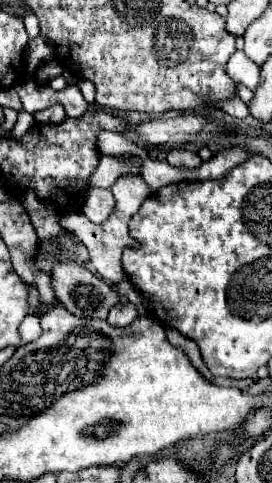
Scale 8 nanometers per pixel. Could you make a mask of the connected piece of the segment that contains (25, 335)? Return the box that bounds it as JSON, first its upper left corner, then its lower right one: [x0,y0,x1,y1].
[20,313,42,343]

